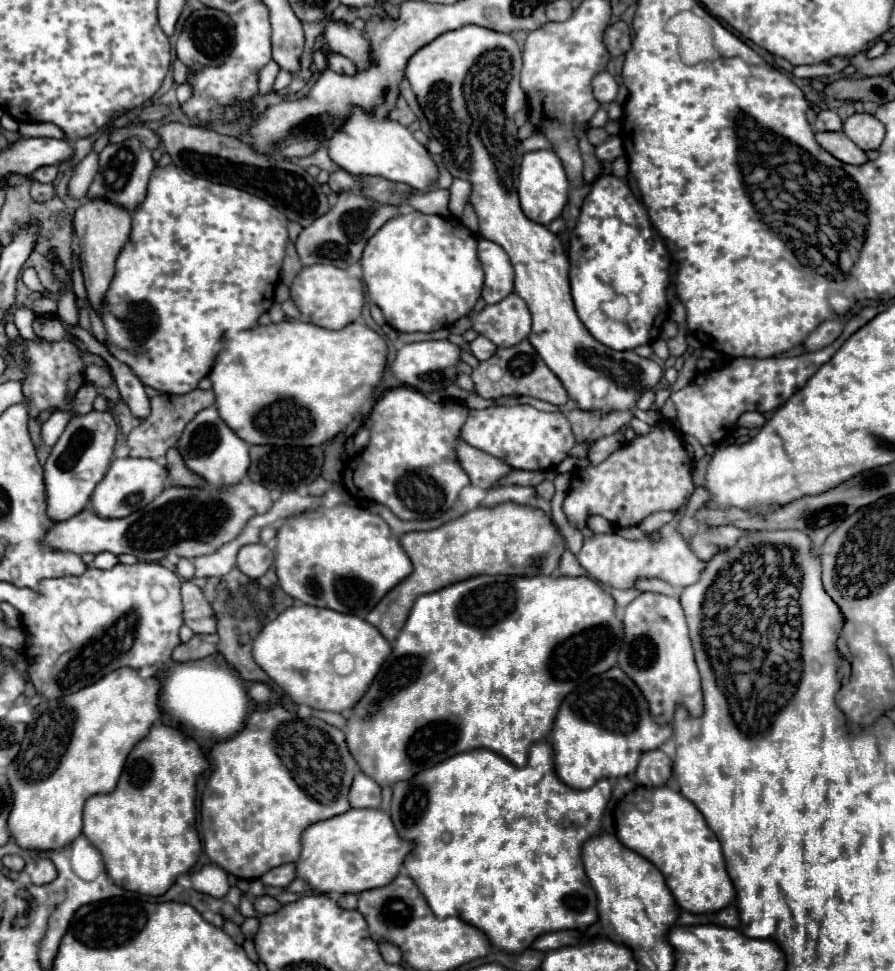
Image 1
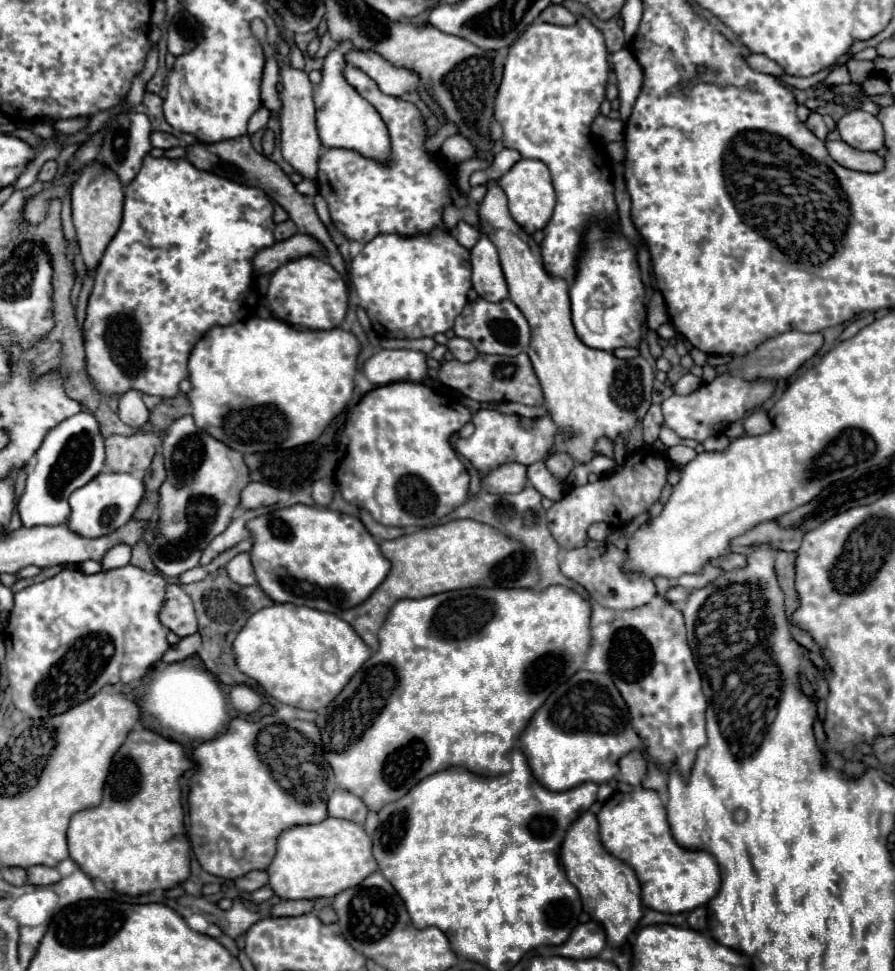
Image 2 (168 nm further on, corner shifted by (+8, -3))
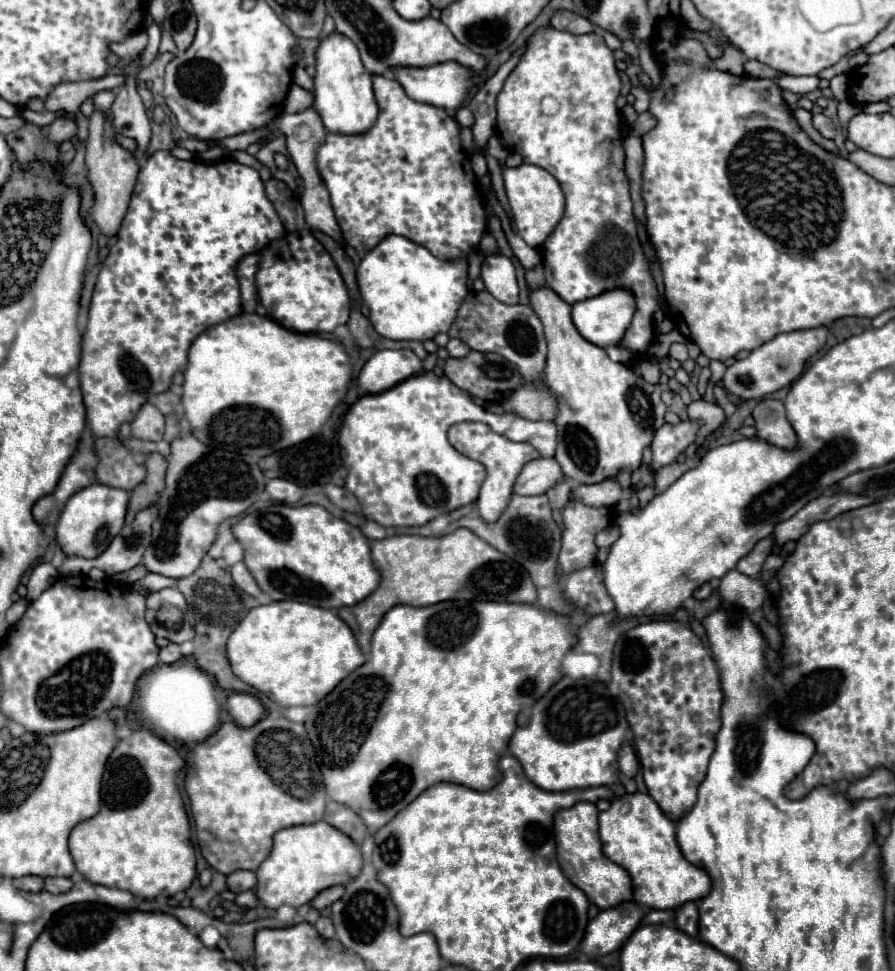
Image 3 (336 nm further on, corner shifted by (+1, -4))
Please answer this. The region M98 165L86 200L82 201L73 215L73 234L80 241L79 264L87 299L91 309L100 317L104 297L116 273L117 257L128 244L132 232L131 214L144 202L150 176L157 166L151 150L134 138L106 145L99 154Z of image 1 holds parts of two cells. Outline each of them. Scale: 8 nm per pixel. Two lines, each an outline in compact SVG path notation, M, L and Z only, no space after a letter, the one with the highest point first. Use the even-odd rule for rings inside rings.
M127 139L122 143L109 144L99 154L98 171L86 194L87 200L101 200L112 202L127 209L130 214L142 205L146 198L148 182L152 176L156 163L143 143L137 139Z
M84 200L73 215L73 234L79 239L79 264L83 273L87 299L91 309L102 314L102 306L106 292L110 288L116 273L116 260L121 249L128 244L132 216L127 209L113 205L109 201Z

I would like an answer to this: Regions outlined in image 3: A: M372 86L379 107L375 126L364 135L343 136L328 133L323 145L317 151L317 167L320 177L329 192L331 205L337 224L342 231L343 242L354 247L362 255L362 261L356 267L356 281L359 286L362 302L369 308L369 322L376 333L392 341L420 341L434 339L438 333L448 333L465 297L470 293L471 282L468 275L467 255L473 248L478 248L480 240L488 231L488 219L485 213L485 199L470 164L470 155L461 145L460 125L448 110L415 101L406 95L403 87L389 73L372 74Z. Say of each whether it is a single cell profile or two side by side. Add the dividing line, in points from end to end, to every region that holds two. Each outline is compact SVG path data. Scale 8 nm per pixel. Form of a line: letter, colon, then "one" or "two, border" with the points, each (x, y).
A: two, border (362, 255), (387, 234), (393, 233), (421, 244), (439, 258), (465, 258)

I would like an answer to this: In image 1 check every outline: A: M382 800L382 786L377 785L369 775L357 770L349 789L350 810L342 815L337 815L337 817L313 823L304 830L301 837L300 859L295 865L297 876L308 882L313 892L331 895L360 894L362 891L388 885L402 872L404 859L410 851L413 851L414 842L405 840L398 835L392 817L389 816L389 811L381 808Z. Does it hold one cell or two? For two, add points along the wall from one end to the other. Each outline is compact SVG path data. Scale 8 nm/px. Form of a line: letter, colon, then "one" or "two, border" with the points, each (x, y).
A: two, border (351, 808), (366, 807), (380, 808)

